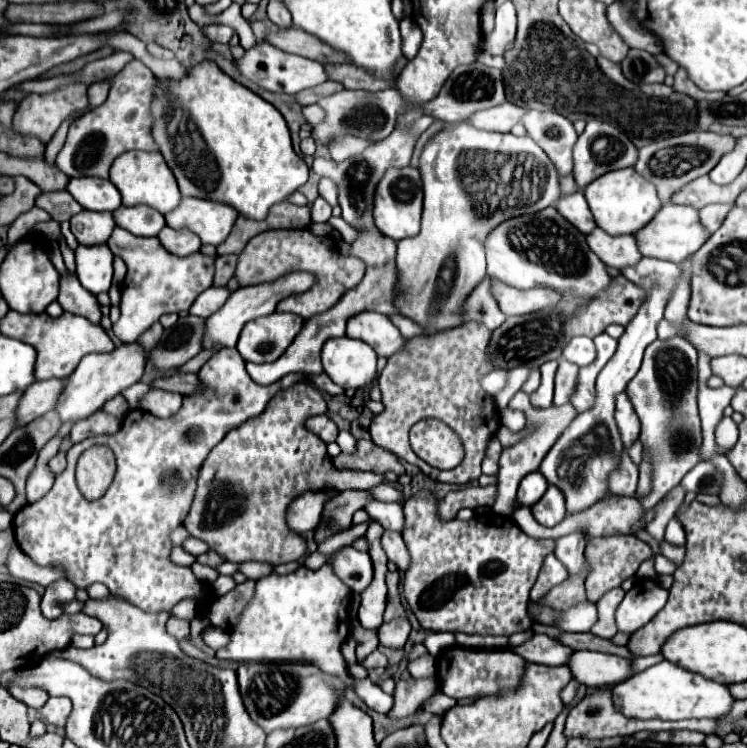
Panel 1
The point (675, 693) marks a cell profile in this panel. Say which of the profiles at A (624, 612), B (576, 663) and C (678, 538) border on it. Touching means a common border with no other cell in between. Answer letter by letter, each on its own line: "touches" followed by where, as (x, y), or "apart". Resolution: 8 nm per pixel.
A: apart
B: touches (624, 680)
C: apart

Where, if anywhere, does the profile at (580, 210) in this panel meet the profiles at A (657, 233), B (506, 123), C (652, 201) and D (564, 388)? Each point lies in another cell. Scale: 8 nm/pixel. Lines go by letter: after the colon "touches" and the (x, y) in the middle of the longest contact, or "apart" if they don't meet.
A: apart
B: apart
C: touches (590, 209)
D: apart

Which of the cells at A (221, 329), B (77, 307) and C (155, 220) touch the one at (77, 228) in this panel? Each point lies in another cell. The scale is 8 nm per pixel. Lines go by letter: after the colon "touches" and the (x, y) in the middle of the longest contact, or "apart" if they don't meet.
A: apart
B: apart
C: touches (114, 218)

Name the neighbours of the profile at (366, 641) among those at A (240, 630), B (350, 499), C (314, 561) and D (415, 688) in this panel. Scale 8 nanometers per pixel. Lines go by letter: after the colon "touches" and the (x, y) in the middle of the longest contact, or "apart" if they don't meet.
A: touches (350, 628)
B: apart
C: apart
D: apart

